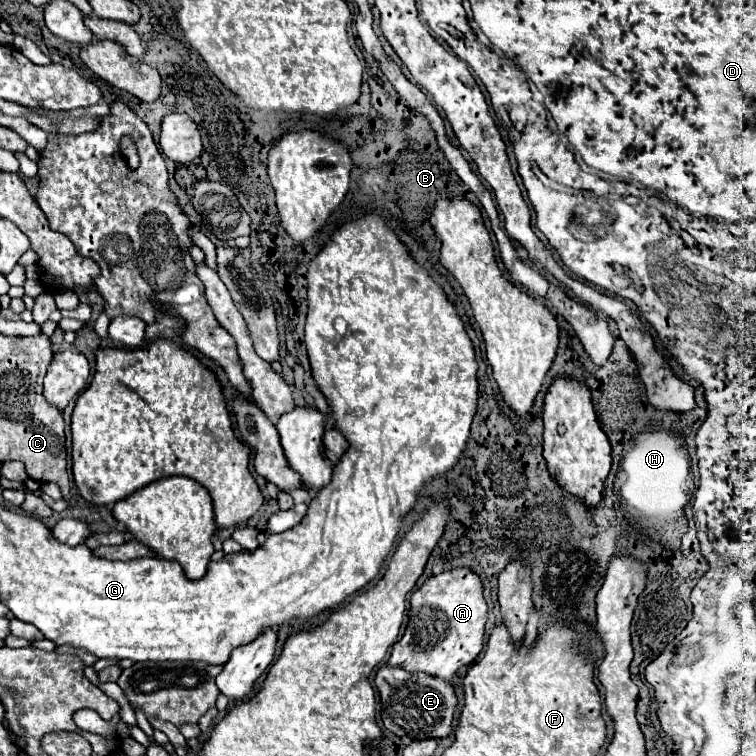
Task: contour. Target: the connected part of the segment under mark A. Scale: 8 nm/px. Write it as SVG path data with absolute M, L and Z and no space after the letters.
M468 567L450 569L444 573L432 575L430 579L424 581L424 585L416 593L412 593L408 617L410 619L406 625L406 633L392 647L388 665L398 665L398 667L404 667L406 671L426 671L430 675L450 681L452 675L460 667L470 665L484 647L484 625L486 625L486 617L488 617L488 607L484 601L484 587L482 587L480 577Z

